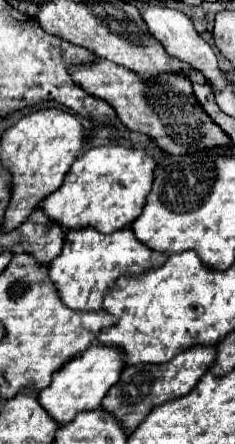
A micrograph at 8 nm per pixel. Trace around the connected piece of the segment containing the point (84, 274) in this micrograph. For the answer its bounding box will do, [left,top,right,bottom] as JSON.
[48,228,166,312]

